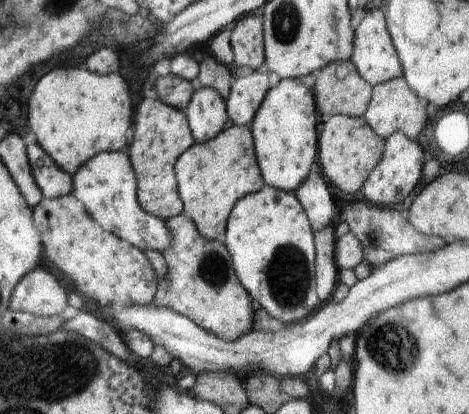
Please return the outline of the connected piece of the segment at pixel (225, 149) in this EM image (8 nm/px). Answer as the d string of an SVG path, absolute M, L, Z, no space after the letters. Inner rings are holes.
M233 125L227 130L223 130L213 139L206 143L194 142L189 150L185 150L177 159L174 166L176 179L178 182L179 196L184 206L182 214L188 216L197 227L197 230L207 240L223 239L223 234L227 228L227 221L235 203L247 194L253 194L263 188L263 176L257 164L254 142L250 126Z

